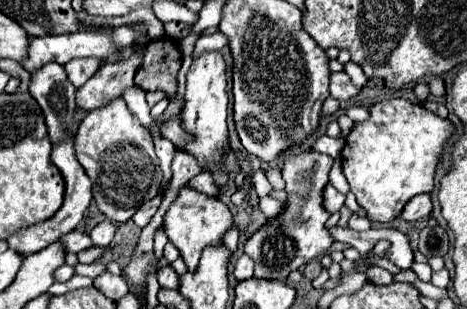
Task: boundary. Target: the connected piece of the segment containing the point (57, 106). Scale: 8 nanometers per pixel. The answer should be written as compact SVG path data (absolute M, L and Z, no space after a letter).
M47 63L37 73L31 73L29 93L41 105L51 143L59 143L59 139L67 139L65 135L71 133L75 139L79 123L75 123L75 87L67 79L63 65Z

